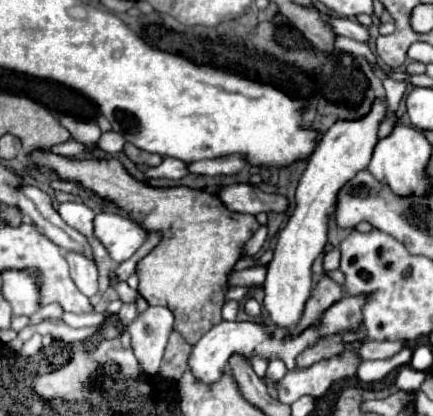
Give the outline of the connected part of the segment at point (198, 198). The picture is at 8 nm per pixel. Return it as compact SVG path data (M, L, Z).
M40 150L34 152L32 164L38 172L50 168L62 180L76 180L98 196L120 206L136 222L150 232L162 232L162 242L150 252L136 268L140 276L138 292L152 306L172 306L176 314L174 330L180 332L190 344L196 344L216 322L224 304L226 276L240 258L244 242L260 228L252 214L232 214L224 204L206 192L192 188L152 188L134 180L124 166L112 160L68 160L64 156Z

